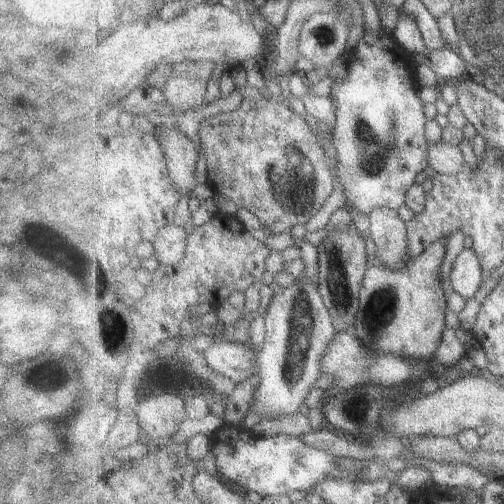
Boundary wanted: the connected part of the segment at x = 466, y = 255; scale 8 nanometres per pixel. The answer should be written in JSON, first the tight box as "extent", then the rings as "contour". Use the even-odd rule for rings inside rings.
{"extent":[450,248,487,300],"contour":[[[473,248],[462,250],[462,254],[456,259],[450,280],[456,293],[468,300],[476,296],[482,282],[486,282],[487,274],[484,273],[483,262]]]}

